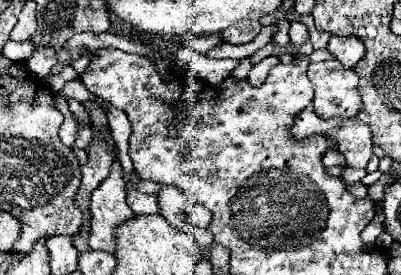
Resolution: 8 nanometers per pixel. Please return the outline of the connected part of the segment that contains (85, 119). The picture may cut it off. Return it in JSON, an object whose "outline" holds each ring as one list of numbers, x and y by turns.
{"outline":[[68,98,67,102,70,111,73,113,75,118,79,120,81,126,91,123,88,111,79,102,73,98]]}

